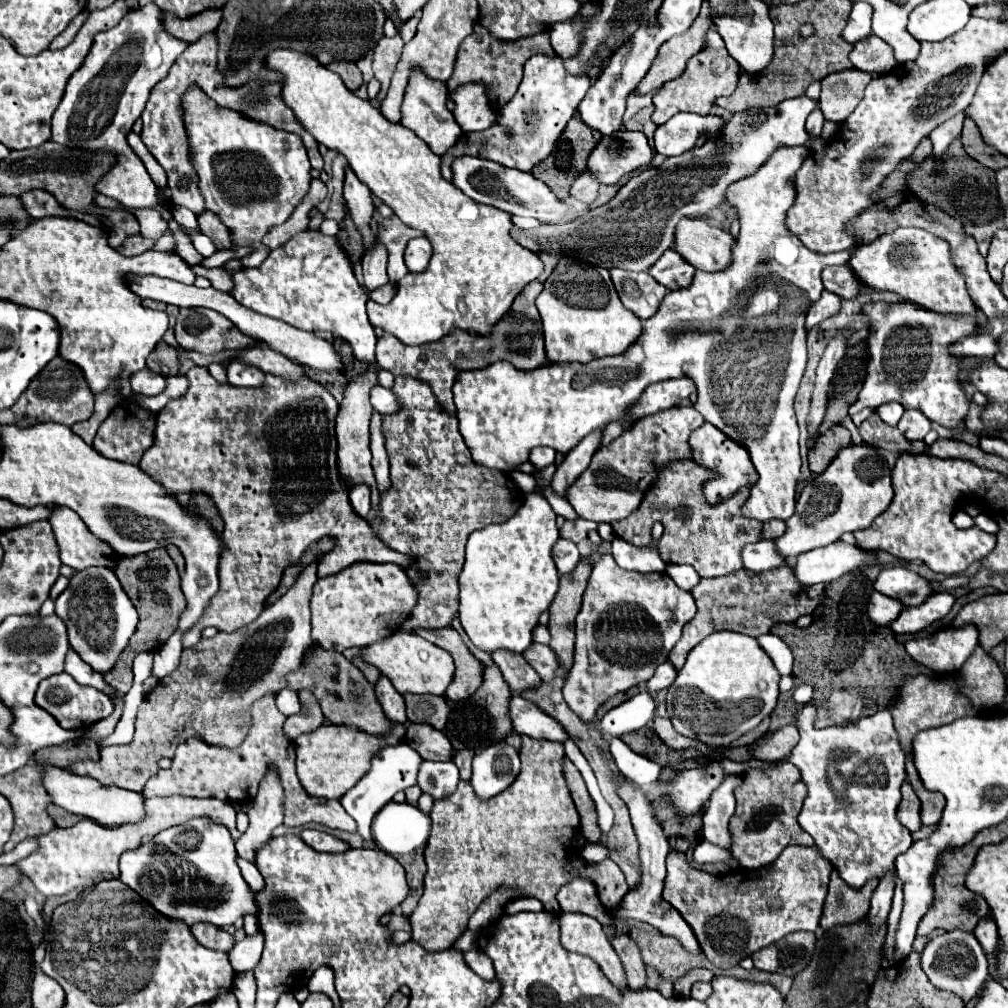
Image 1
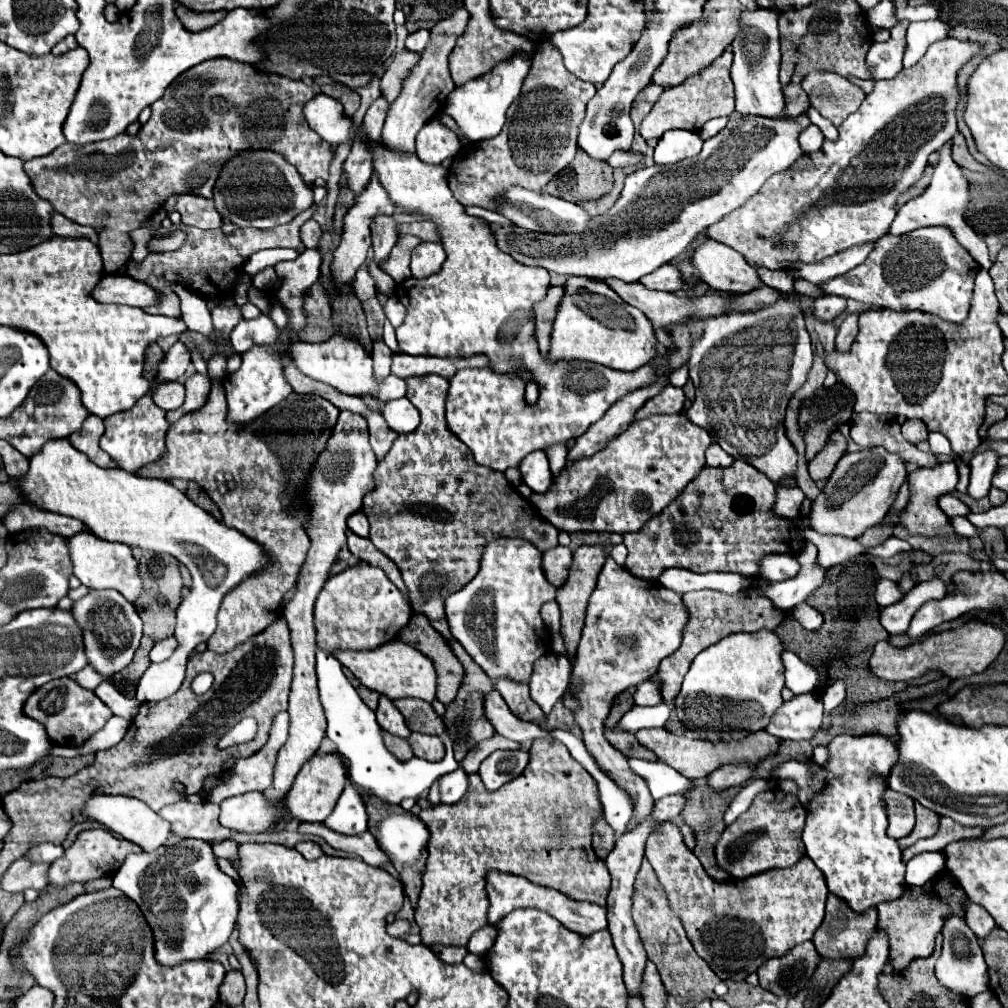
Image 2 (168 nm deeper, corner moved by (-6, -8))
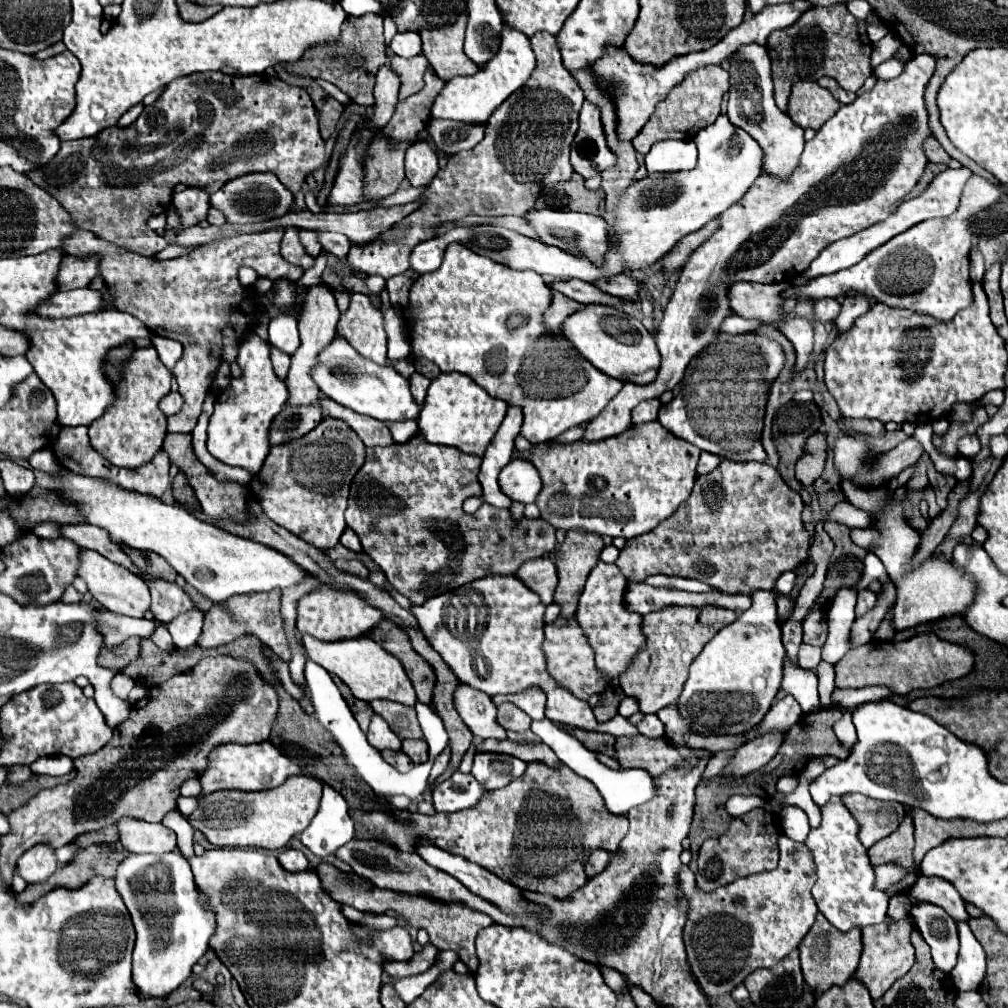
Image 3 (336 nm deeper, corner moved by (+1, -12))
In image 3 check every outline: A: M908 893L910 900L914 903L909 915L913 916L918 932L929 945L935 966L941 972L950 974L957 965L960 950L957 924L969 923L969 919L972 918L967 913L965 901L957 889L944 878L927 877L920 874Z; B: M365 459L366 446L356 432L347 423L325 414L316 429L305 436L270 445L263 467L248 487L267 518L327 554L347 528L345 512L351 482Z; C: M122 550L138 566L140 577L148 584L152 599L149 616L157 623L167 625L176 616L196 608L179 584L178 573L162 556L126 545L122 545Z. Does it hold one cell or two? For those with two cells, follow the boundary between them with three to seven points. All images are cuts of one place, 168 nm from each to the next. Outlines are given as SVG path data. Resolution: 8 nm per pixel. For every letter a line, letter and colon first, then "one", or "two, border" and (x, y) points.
A: two, border (914, 903), (926, 901), (938, 905), (958, 922)
B: one
C: two, border (178, 582), (170, 583), (157, 579), (148, 585)

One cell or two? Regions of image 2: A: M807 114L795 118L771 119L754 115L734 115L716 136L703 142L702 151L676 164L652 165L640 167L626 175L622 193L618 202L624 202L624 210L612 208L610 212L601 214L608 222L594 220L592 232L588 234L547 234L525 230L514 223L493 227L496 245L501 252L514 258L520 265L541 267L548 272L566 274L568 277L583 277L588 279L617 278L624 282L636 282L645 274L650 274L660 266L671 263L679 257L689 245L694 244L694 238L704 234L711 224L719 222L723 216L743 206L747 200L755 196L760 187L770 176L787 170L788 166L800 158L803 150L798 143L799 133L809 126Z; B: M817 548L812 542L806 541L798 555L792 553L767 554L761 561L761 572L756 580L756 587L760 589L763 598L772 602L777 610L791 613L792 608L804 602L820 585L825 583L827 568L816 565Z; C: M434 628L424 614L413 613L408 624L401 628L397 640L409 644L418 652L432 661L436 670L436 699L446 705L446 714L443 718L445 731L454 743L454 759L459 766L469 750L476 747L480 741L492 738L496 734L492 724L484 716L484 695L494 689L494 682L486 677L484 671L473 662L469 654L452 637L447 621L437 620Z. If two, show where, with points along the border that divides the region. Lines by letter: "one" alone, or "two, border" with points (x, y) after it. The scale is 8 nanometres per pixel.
A: one
B: two, border (797, 555), (796, 561), (800, 567), (795, 576), (779, 581), (758, 578)
C: two, border (433, 629), (450, 648), (463, 670), (463, 677), (455, 696), (447, 705)

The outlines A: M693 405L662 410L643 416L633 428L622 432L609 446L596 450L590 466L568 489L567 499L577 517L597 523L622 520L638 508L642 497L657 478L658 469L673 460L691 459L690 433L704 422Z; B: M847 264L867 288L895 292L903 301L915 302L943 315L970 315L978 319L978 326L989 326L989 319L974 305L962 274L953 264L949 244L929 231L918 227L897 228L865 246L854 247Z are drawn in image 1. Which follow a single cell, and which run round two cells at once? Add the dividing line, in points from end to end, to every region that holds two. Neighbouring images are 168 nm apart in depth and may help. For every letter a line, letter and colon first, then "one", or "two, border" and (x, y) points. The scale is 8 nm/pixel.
A: one
B: one

